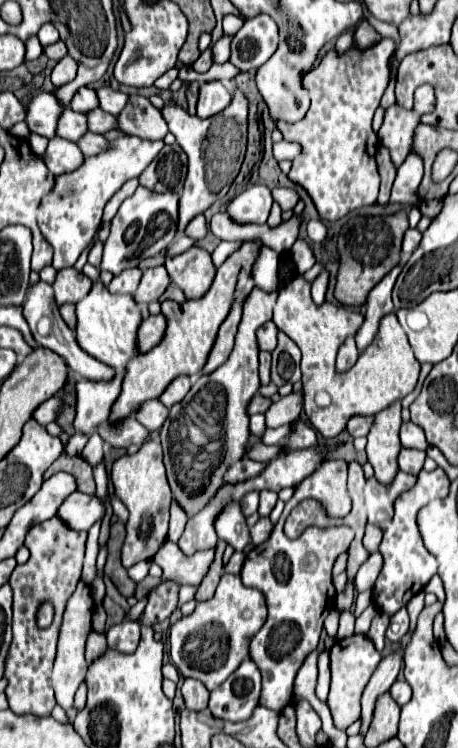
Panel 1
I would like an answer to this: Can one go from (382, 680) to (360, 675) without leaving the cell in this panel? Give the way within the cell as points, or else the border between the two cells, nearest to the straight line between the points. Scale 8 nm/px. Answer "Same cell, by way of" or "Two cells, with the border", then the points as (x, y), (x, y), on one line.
Two cells, with the border (361, 719), (361, 699), (364, 690), (367, 688), (370, 678), (378, 669), (383, 657)

